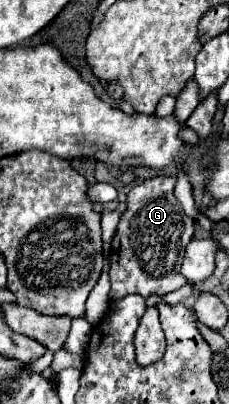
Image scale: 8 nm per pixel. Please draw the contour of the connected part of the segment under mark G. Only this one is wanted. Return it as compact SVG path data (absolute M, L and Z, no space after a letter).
M154 176L128 192L128 208L120 214L116 234L112 238L110 260L110 300L122 300L128 294L168 294L188 284L180 274L180 258L194 234L194 220L186 216L174 196L174 178Z

